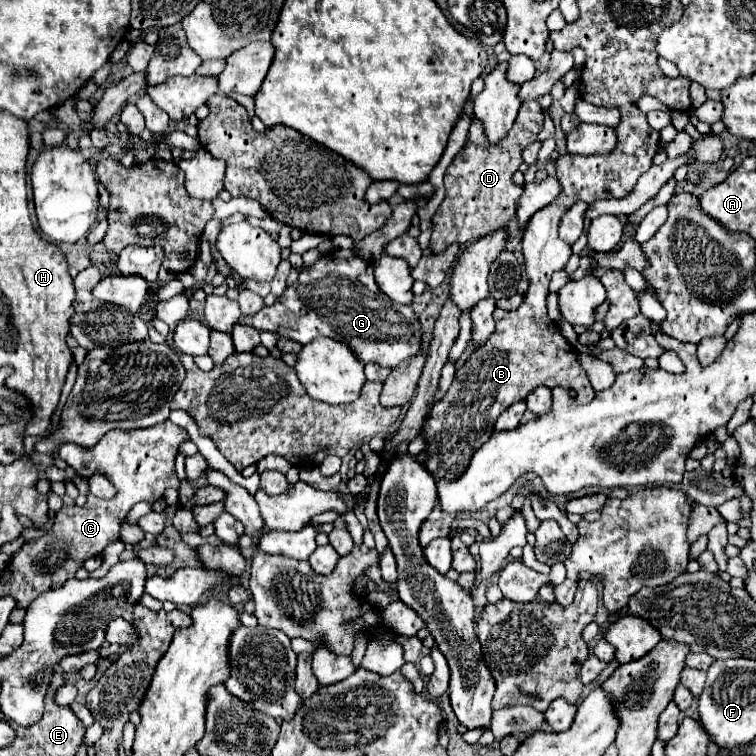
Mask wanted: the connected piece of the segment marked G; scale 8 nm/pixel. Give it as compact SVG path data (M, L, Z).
M332 250L312 266L304 266L300 280L286 288L286 292L256 316L240 316L240 324L256 330L290 338L298 344L308 344L316 336L328 336L344 342L362 364L378 364L396 368L400 362L416 354L422 346L422 332L418 330L418 316L410 306L396 304L376 290L372 262L364 262L354 250Z

